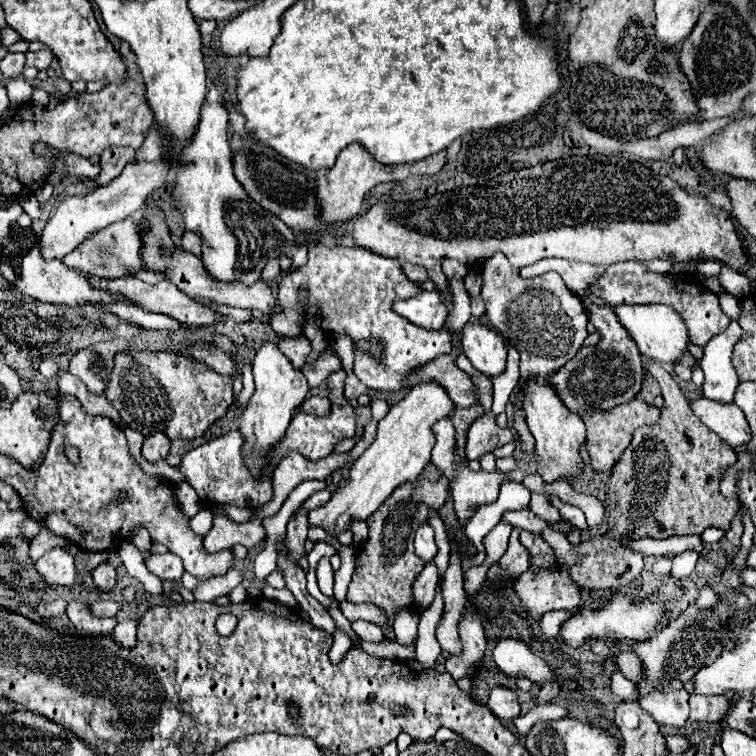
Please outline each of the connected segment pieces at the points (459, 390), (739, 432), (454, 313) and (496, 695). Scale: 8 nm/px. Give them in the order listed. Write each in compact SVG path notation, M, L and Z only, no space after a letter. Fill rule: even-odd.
M440 355L434 361L430 361L426 367L422 367L420 371L416 371L408 383L416 385L422 381L438 381L440 385L444 385L444 389L448 391L450 399L454 401L454 405L458 407L472 407L478 403L478 391L476 385L472 381L472 377L468 373L464 373L452 355Z
M700 397L700 399L694 399L690 405L696 417L732 449L742 447L752 439L750 425L736 403L718 403L718 401Z
M450 281L448 293L452 297L452 311L450 311L450 331L460 331L470 321L470 297L464 289L464 283Z
M496 685L490 693L488 699L488 709L504 721L512 721L514 717L518 717L520 713L520 703L518 703L518 695L516 691L504 687L504 685Z

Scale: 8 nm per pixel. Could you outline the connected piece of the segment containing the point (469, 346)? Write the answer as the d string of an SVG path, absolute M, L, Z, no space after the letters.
M470 321L460 335L462 351L482 375L494 377L506 369L506 343L494 329Z

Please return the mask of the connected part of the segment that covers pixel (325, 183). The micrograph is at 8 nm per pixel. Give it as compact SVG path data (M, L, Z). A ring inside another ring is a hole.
M350 143L350 147L340 151L334 167L328 169L326 177L320 177L316 183L316 193L318 193L318 199L322 205L322 219L328 225L344 221L344 219L352 219L354 215L360 213L364 195L372 187L376 187L378 183L384 183L384 181L402 181L410 175L436 175L444 167L444 157L446 157L446 153L442 151L442 153L430 155L422 161L416 161L416 163L386 167L382 163L374 163L374 159L370 159L370 153L360 143Z

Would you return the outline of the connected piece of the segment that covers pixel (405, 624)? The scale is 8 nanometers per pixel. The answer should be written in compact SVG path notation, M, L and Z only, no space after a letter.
M400 609L394 623L396 643L414 645L418 639L418 615L412 609Z

